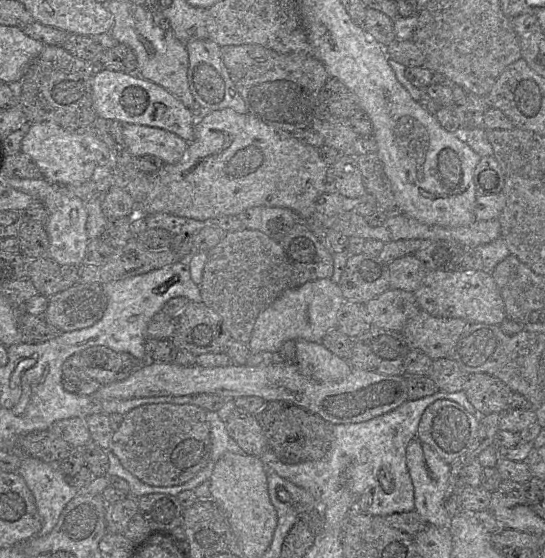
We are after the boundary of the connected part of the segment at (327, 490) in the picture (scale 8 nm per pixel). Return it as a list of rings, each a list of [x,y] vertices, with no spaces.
[[[437,391],[422,399],[407,400],[397,408],[364,422],[334,425],[331,447],[320,460],[286,464],[271,449],[265,451],[260,459],[269,472],[275,472],[283,479],[309,491],[319,505],[327,505],[333,501],[335,493],[342,486],[347,486],[356,497],[363,493],[372,494],[373,502],[368,510],[371,515],[386,517],[410,512],[415,510],[415,501],[414,486],[406,462],[407,446],[417,437],[424,412],[441,400],[456,402],[469,413],[476,414],[464,391]]]

